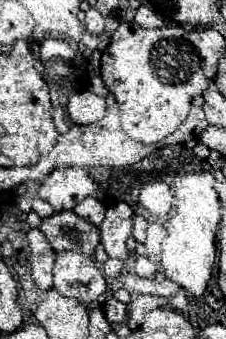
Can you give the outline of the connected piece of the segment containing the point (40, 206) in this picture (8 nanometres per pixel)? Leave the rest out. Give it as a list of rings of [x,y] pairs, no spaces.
[[[34,196],[34,198],[30,200],[30,204],[32,204],[32,210],[34,210],[34,212],[38,212],[38,216],[40,216],[40,218],[48,218],[48,216],[52,216],[52,214],[54,214],[52,206],[50,206],[46,200],[40,200],[38,196]]]

